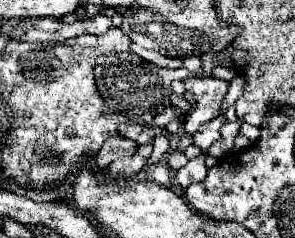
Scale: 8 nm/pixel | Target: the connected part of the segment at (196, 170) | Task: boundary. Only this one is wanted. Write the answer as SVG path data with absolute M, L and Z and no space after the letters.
M200 155L200 157L192 159L186 167L182 167L182 169L176 173L176 181L178 181L178 185L180 185L182 189L188 189L188 185L192 185L192 183L204 181L204 177L206 177L204 159L206 159L206 155Z

